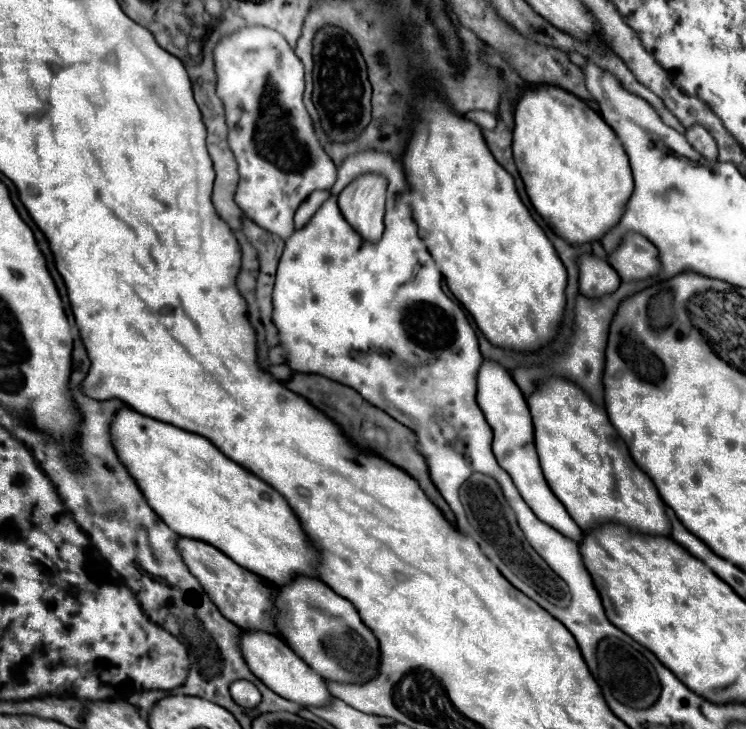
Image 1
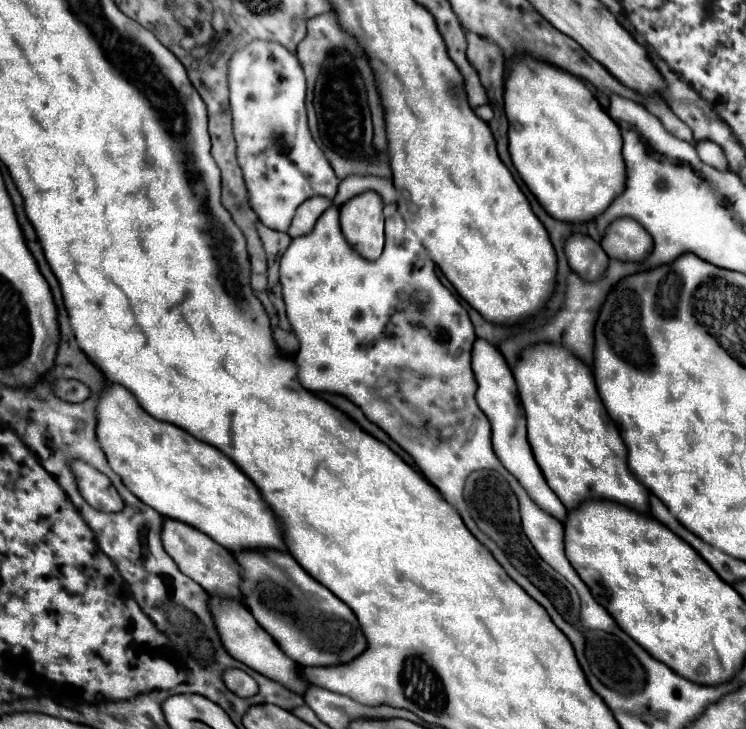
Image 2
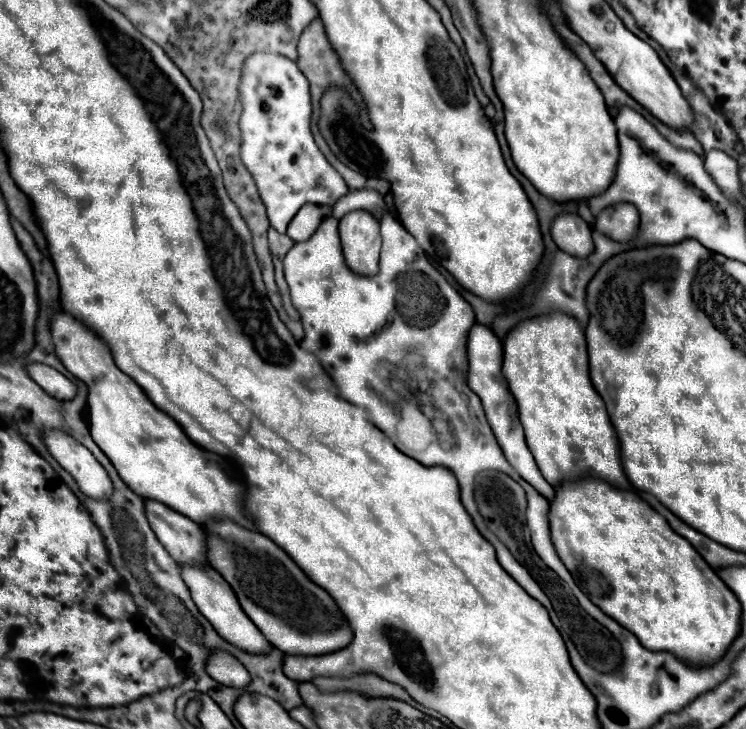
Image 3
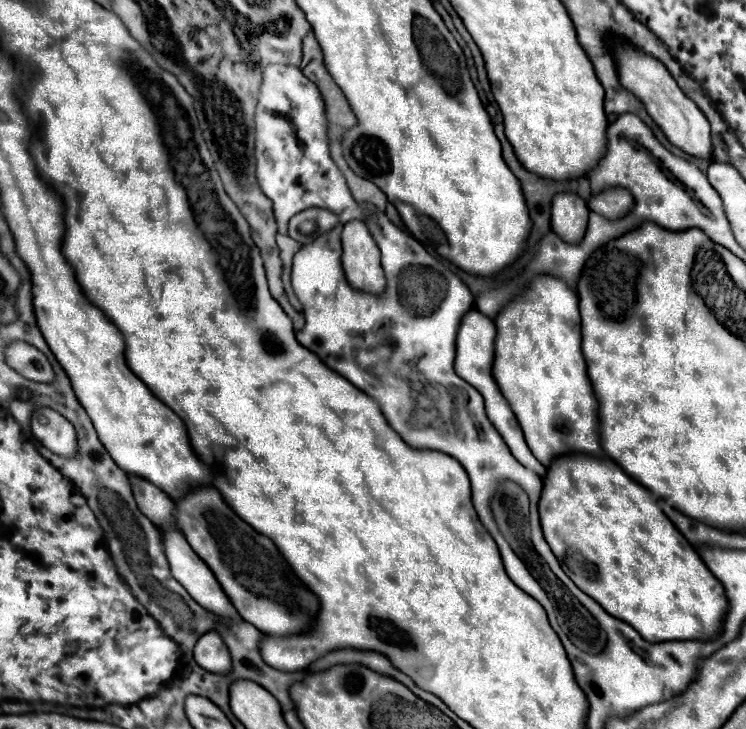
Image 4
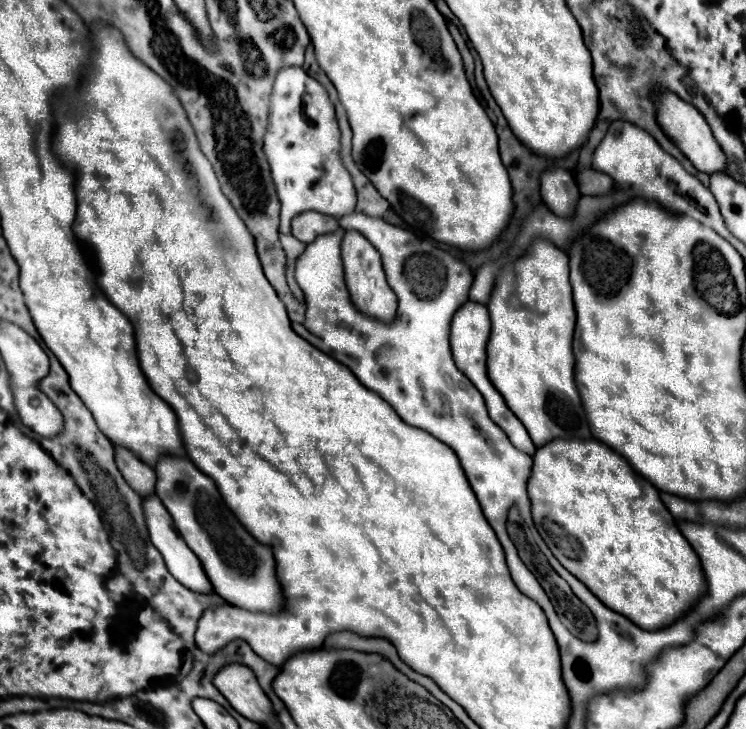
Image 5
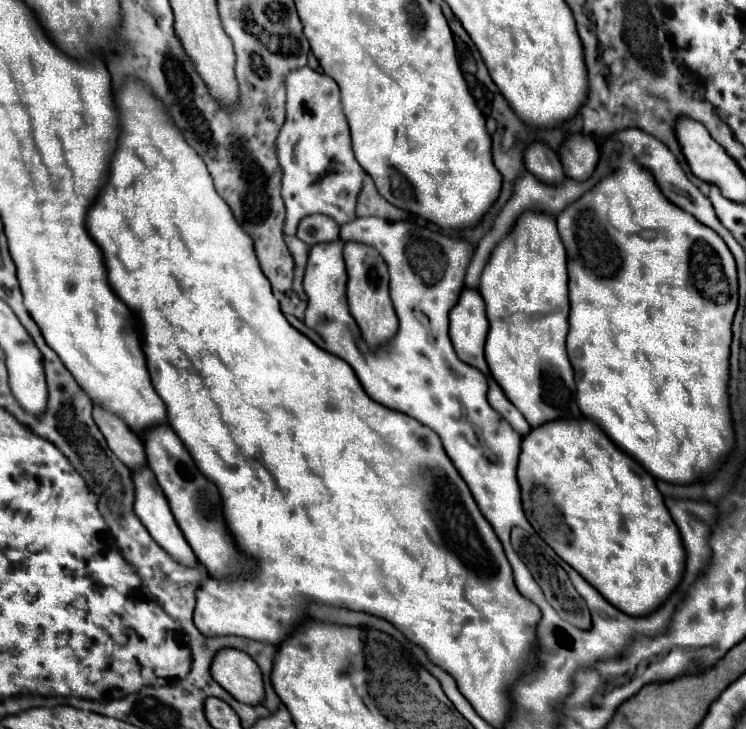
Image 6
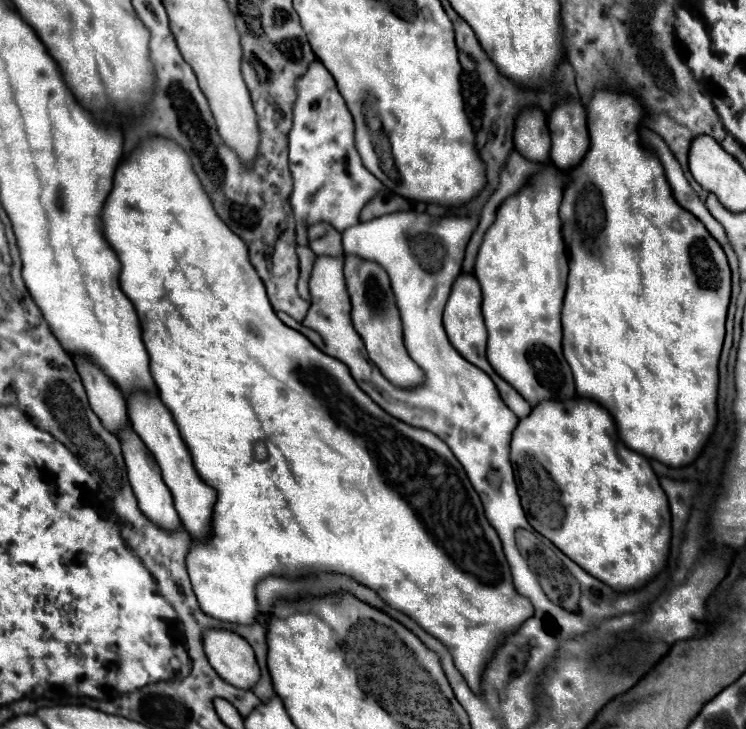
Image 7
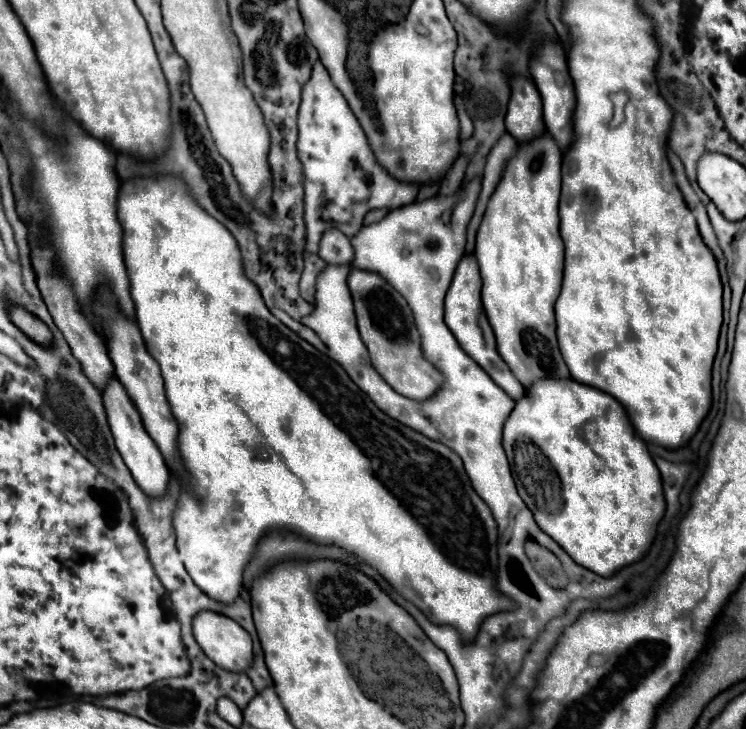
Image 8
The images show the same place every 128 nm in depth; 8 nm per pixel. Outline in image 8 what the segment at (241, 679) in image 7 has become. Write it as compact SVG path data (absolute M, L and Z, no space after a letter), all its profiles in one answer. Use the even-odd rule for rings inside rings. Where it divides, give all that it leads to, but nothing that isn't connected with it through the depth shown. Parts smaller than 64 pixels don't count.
M198 612L194 616L194 622L192 622L192 628L194 628L194 636L196 636L196 642L200 644L200 648L204 650L204 654L222 670L226 672L236 672L236 674L246 674L252 666L252 640L248 636L248 632L244 628L240 628L234 620L222 616L222 614L216 614L216 612Z

